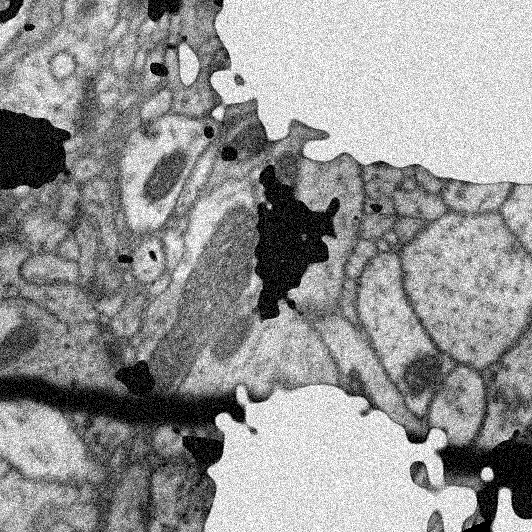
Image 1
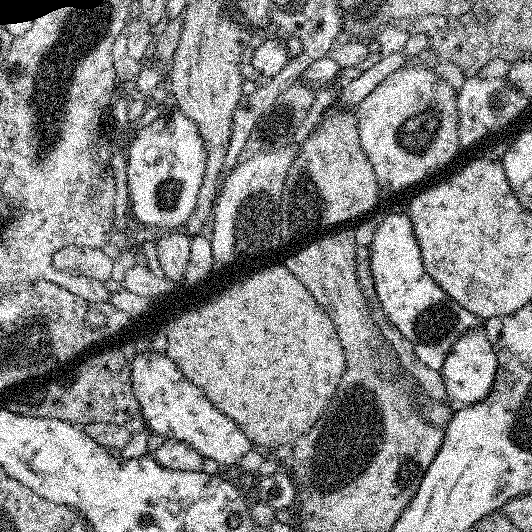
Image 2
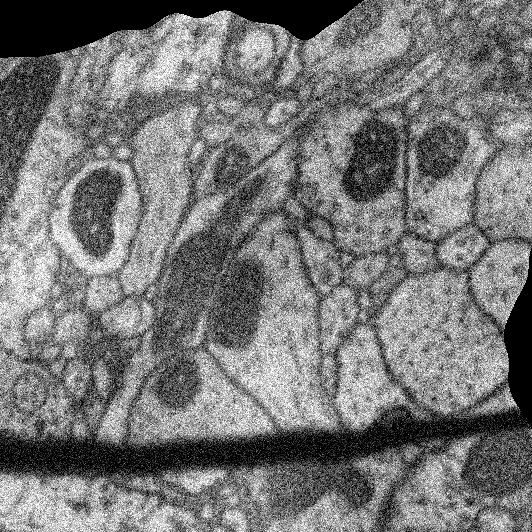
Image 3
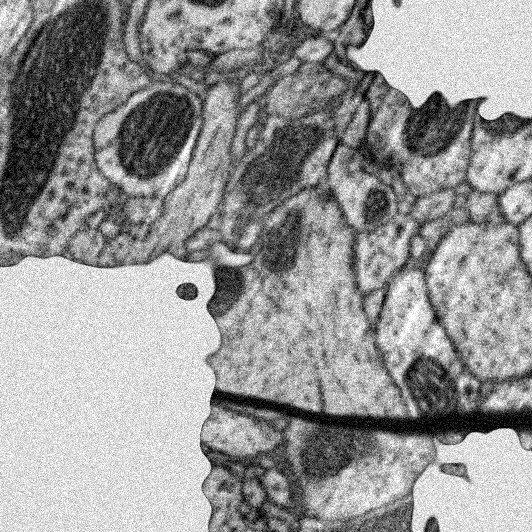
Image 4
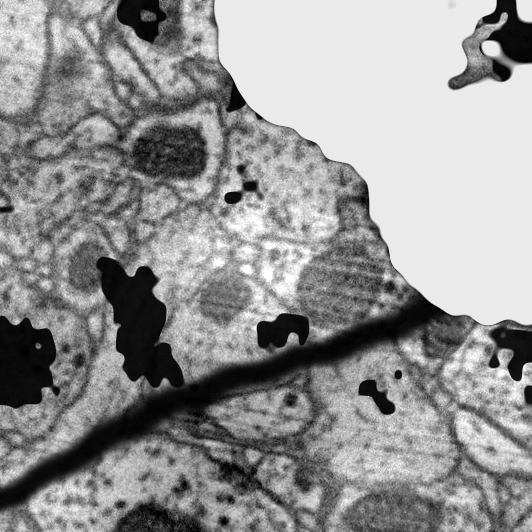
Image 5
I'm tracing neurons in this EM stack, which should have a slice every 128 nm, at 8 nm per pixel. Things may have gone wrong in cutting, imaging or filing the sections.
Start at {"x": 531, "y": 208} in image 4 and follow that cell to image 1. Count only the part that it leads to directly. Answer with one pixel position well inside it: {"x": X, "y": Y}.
{"x": 486, "y": 188}

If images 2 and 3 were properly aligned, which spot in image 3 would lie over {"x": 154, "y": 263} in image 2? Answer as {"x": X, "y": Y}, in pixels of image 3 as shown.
{"x": 87, "y": 314}

